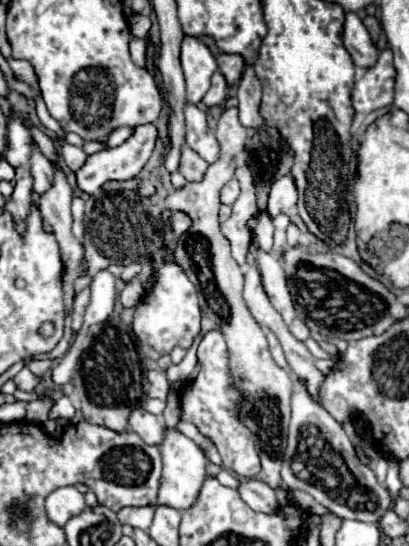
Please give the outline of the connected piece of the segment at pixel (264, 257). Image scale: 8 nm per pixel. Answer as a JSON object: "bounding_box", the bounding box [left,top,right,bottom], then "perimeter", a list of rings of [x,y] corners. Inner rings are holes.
{"bounding_box":[256,250,296,326],"perimeter":[[[258,250],[256,252],[256,264],[260,266],[262,272],[262,284],[264,290],[272,302],[272,306],[280,312],[280,316],[284,318],[284,322],[290,326],[296,312],[294,312],[294,304],[292,304],[292,296],[288,292],[286,286],[286,274],[282,270],[282,264],[278,258],[274,258],[268,252]]]}

